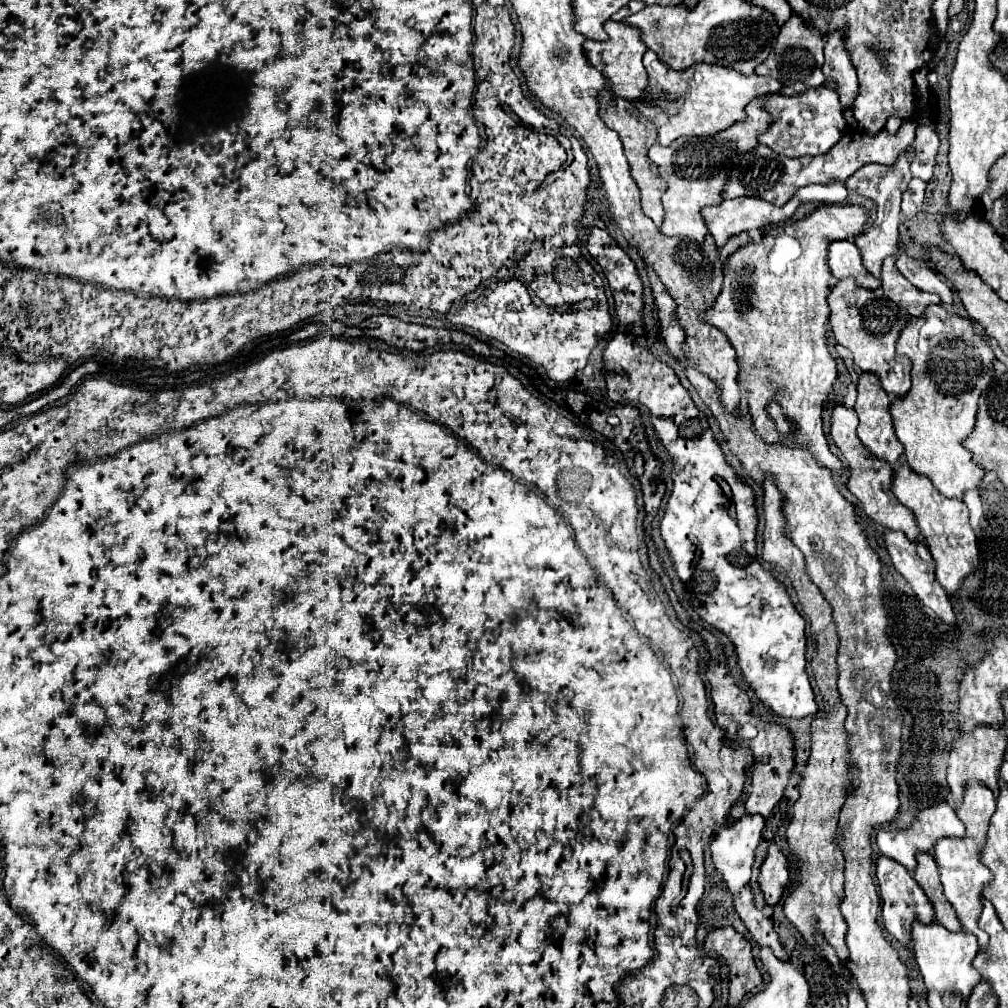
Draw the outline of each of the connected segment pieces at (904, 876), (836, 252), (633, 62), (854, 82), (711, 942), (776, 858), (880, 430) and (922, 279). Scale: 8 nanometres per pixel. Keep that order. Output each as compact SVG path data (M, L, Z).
M878 855L876 861L876 877L878 877L878 887L880 887L880 895L882 895L882 917L884 917L884 927L888 929L888 933L900 941L902 945L910 945L910 929L912 929L912 921L922 921L922 923L932 923L934 921L934 909L932 903L926 899L924 891L918 887L918 883L914 881L914 877L910 875L910 871L906 867L902 867L900 863L896 863L890 857Z
M848 239L830 243L828 269L830 269L832 277L836 277L836 279L854 277L858 287L864 287L864 289L870 289L870 291L880 287L878 279L874 279L868 271L864 271L862 257L858 255L858 247L854 247L854 243L848 241Z
M606 21L604 31L608 33L606 41L588 41L588 39L584 41L586 59L592 67L596 67L598 71L604 73L604 77L608 79L608 89L616 97L636 101L642 97L642 89L648 83L646 69L642 65L642 55L646 53L646 45L640 41L638 29L634 29L630 25L624 25L618 21Z
M830 35L824 47L824 55L826 63L822 67L822 73L826 79L834 81L842 109L850 109L858 97L858 77L850 63L850 57L846 51L842 51L842 39L838 39L838 35Z
M720 927L708 933L704 951L710 957L724 959L724 963L728 965L728 995L732 1007L740 1005L744 995L748 995L748 991L762 983L750 943L732 927Z
M776 843L768 847L768 855L760 867L758 885L764 895L766 905L776 905L784 893L784 887L790 881L790 867L788 859L782 855Z
M862 373L860 381L858 381L858 399L854 405L854 411L858 413L860 425L858 425L858 437L860 441L880 459L888 459L888 463L898 463L904 447L898 441L898 437L894 435L894 423L892 423L892 415L890 415L890 399L888 393L882 389L880 379L874 373Z
M900 251L898 257L898 271L920 291L936 293L940 297L942 305L952 305L952 289L926 265L918 265L912 257L906 255L906 251Z

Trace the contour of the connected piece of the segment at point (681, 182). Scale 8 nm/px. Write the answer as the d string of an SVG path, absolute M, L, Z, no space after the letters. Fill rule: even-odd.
M756 97L746 107L746 119L736 121L726 131L706 137L706 139L694 139L694 137L678 137L668 147L662 147L654 143L648 151L650 161L658 167L658 177L668 183L666 193L662 195L664 205L664 221L658 227L662 235L676 235L676 237L688 237L692 241L702 243L708 235L706 225L702 223L700 209L706 205L718 205L722 201L722 183L726 183L726 171L734 163L738 163L738 155L744 155L750 151L750 147L758 145L756 135L766 131L770 125L770 117L762 107L764 97Z

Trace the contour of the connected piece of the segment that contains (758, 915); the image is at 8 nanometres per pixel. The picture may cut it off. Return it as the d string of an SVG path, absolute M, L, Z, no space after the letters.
M744 815L740 821L724 827L718 831L718 835L714 837L710 851L712 851L712 861L716 871L722 873L722 879L726 883L726 887L732 893L732 901L734 901L734 909L738 913L738 917L742 919L742 923L746 925L746 929L750 931L752 939L760 945L760 947L770 947L774 951L774 955L782 961L788 961L788 955L782 947L782 943L778 941L778 935L774 931L774 925L768 917L762 915L762 911L758 911L752 903L752 891L750 891L750 873L752 873L752 863L754 863L754 849L758 847L758 843L762 841L762 829L764 829L764 817L762 815Z

